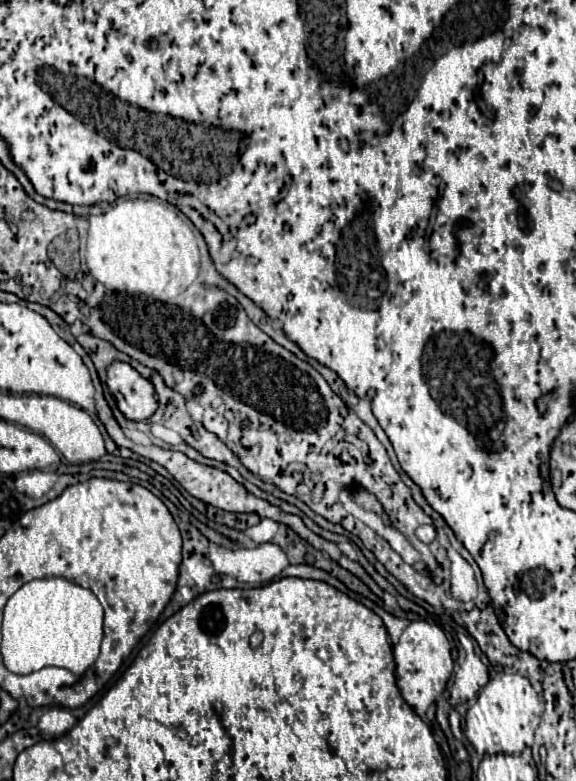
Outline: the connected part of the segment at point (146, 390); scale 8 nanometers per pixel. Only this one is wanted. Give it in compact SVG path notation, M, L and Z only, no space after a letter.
M113 362L107 368L107 388L127 420L145 420L157 410L153 384L125 362Z

